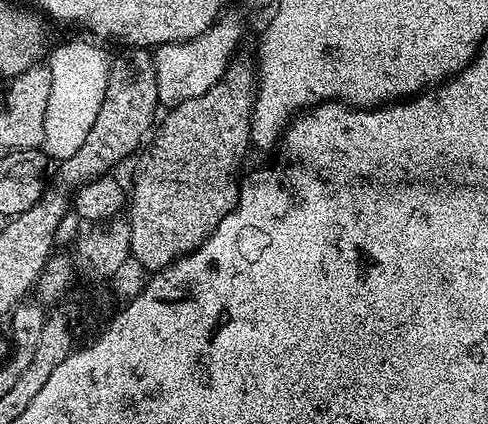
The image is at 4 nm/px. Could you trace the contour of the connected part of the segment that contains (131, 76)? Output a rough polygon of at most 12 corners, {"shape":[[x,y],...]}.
{"shape":[[152,53],[110,69],[82,147],[62,159],[76,191],[138,148],[159,108]]}

